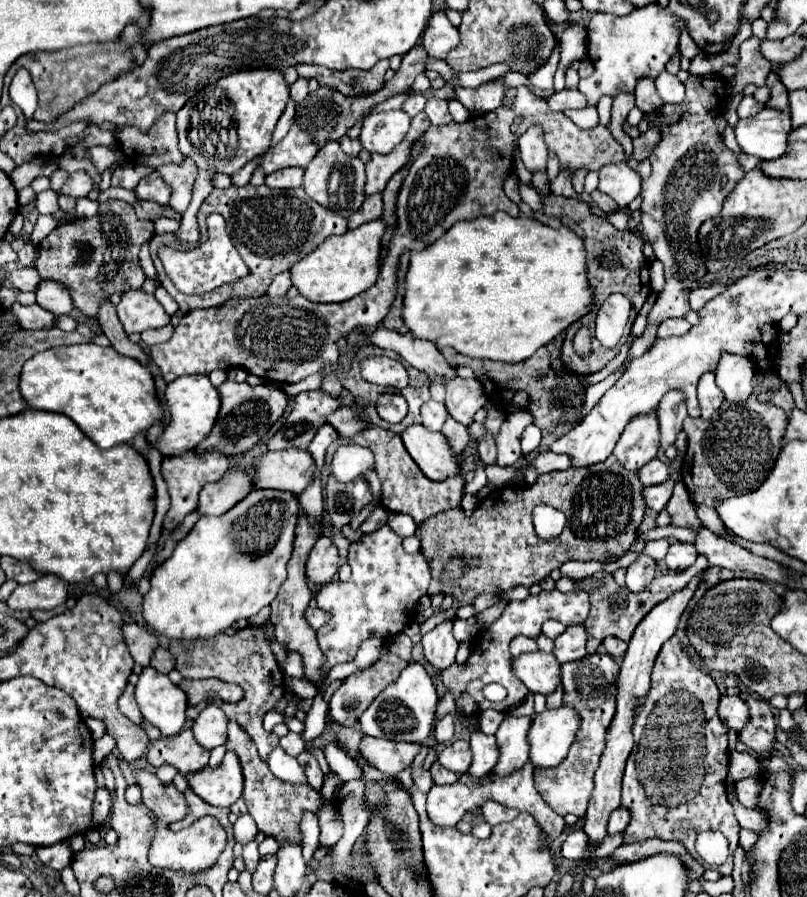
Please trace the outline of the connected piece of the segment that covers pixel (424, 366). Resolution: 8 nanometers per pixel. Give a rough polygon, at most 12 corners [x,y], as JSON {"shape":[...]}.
{"shape":[[376,328],[370,340],[394,350],[430,378],[432,400],[444,404],[444,380],[456,368],[436,344]]}

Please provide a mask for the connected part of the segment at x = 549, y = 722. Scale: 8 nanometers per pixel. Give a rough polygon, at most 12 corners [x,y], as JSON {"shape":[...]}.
{"shape":[[572,708],[536,714],[528,730],[534,768],[558,766],[578,732]]}

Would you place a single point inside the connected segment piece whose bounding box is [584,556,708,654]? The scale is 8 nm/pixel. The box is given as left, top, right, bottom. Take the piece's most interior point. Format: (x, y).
(614, 611)

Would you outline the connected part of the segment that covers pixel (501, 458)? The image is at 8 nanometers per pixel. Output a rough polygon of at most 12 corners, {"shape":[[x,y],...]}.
{"shape":[[528,410],[506,416],[496,440],[500,466],[522,456],[520,434],[532,424]]}

